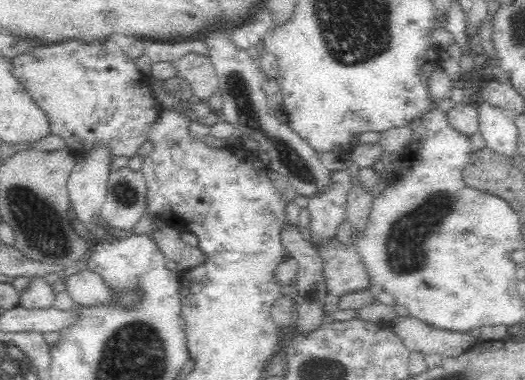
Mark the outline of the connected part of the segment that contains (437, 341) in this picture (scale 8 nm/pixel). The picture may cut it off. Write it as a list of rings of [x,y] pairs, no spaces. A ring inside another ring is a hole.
[[[395,317],[391,320],[393,328],[409,350],[424,350],[427,356],[438,353],[443,358],[459,356],[482,340],[481,336],[466,331],[453,332],[431,326],[413,317]]]

